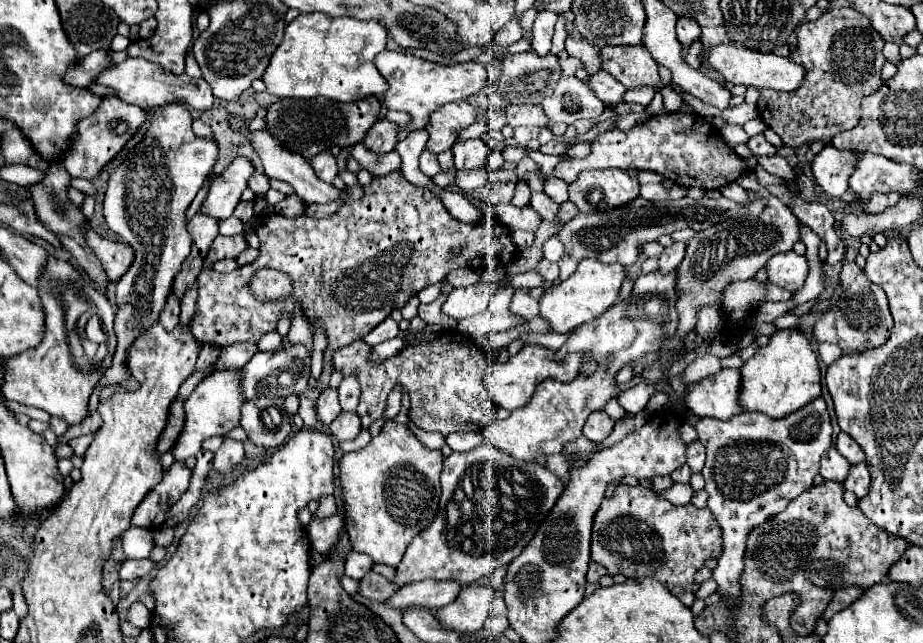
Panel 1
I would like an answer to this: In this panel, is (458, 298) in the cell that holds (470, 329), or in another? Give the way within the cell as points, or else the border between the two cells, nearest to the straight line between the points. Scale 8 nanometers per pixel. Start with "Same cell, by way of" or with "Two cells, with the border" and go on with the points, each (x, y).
Two cells, with the border (459, 320), (483, 313), (489, 306), (491, 297), (499, 289), (511, 286)

